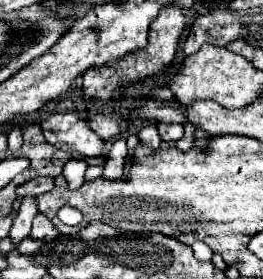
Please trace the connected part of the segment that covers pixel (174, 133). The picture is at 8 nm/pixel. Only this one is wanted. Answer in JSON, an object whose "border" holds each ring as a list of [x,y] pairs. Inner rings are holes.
{"border":[[[159,123],[159,135],[163,141],[167,143],[175,143],[183,137],[183,127],[181,125],[167,125],[167,123]]]}

